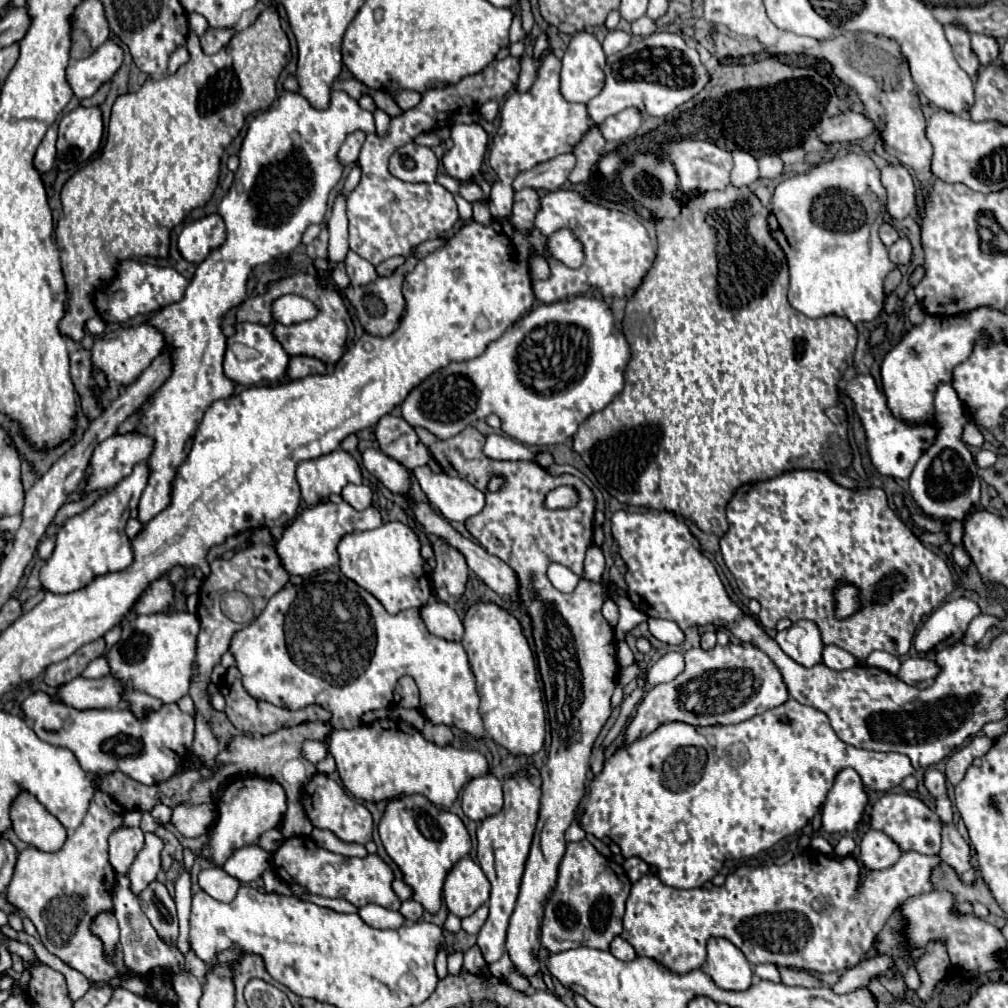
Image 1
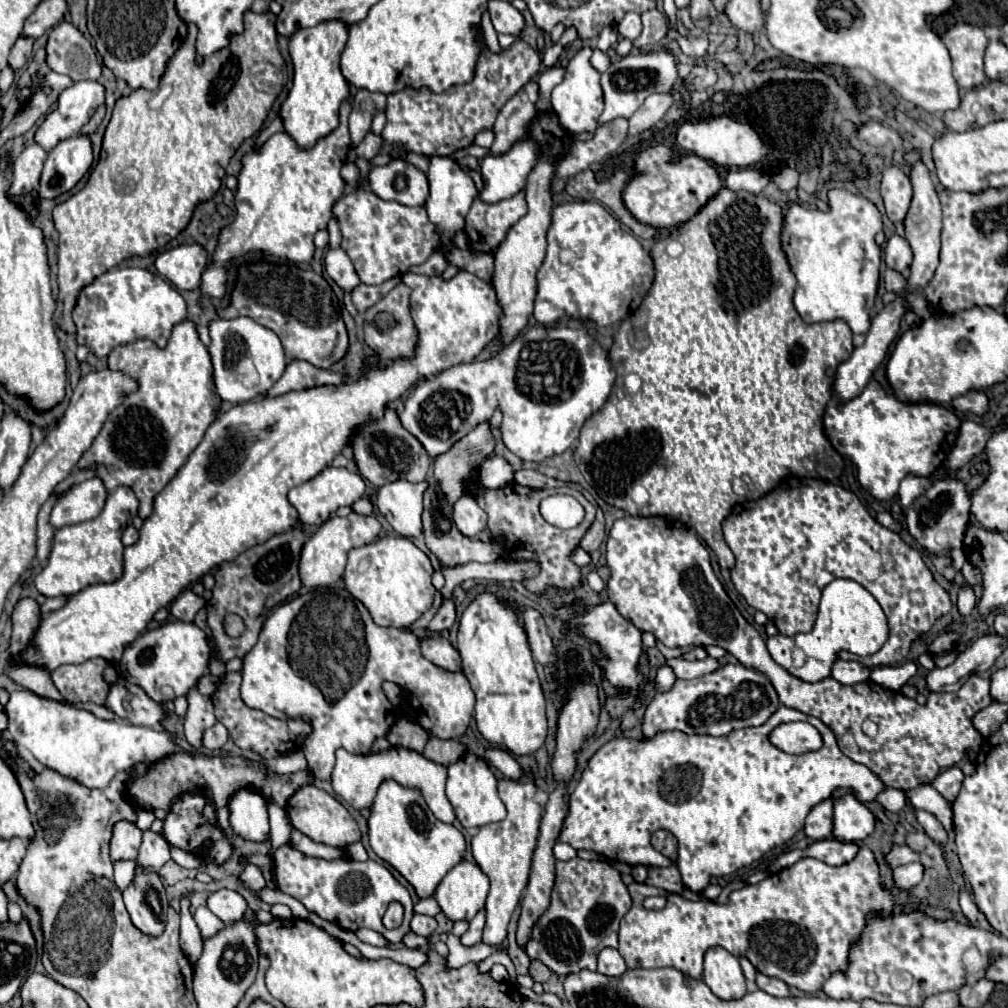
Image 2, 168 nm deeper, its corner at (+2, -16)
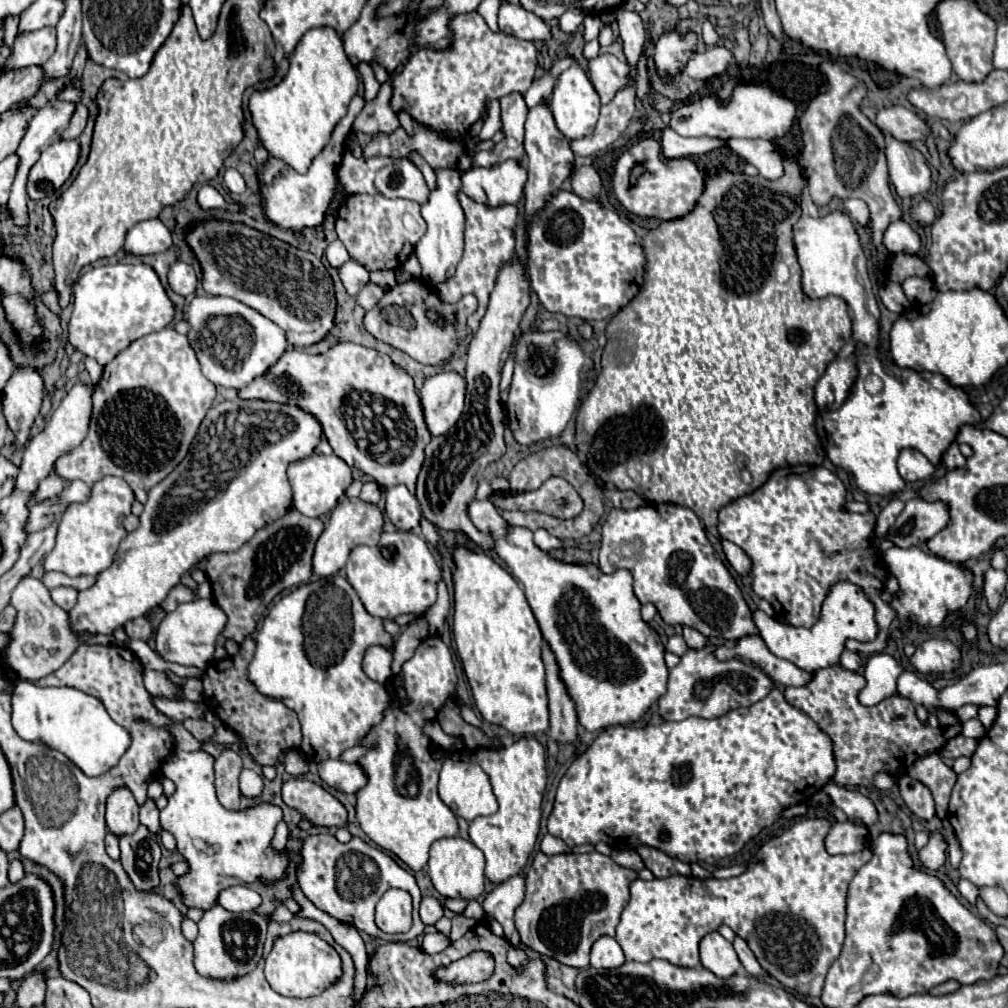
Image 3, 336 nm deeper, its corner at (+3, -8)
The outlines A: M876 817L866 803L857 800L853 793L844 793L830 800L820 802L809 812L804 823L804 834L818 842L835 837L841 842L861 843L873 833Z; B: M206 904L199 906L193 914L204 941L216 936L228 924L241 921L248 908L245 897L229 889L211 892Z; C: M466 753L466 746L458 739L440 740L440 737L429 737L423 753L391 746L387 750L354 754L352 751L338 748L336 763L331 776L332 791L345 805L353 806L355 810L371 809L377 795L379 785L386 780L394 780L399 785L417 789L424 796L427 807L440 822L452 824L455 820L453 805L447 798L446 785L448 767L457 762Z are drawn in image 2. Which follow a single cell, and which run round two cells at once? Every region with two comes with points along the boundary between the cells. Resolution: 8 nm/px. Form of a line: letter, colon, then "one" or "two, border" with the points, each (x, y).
A: two, border (833, 799), (831, 816), (832, 836)
B: two, border (206, 907), (217, 916), (228, 923)
C: two, border (422, 755), (435, 761), (447, 767)

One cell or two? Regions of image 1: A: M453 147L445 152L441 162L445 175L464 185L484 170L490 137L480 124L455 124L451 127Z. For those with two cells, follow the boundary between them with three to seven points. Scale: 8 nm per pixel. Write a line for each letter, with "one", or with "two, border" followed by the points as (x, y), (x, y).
A: one

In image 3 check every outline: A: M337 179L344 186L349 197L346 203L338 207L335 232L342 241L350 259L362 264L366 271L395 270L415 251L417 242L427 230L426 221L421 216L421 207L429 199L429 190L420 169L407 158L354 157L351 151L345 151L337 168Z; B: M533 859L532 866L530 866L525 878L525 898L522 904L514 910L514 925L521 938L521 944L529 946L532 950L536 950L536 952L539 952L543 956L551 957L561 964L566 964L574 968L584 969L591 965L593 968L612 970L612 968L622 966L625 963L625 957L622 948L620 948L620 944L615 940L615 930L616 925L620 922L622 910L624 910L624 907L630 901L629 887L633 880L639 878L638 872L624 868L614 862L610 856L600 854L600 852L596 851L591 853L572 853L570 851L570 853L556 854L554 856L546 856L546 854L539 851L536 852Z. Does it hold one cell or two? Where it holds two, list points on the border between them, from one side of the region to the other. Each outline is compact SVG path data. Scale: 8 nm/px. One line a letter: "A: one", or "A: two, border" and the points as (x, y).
A: two, border (349, 195), (354, 193), (370, 193), (390, 198), (404, 197), (412, 199), (421, 206)
B: two, border (614, 937), (607, 934), (600, 935), (591, 944), (589, 951), (590, 964)

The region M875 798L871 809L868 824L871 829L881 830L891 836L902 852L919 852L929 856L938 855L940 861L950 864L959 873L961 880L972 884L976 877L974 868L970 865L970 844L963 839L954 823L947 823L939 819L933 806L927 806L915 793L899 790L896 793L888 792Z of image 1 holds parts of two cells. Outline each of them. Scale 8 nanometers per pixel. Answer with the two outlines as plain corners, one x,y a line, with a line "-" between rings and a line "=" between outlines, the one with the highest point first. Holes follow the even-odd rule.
899,790
896,793
888,792
875,798
871,809
868,824
871,829
881,830
891,836
902,852
919,852
929,856
938,855
940,852
942,820
936,814
933,806
927,806
915,793
=
942,821
940,861
950,864
959,873
961,880
966,884
972,884
976,877
974,868
970,865
970,844
963,839
954,823

